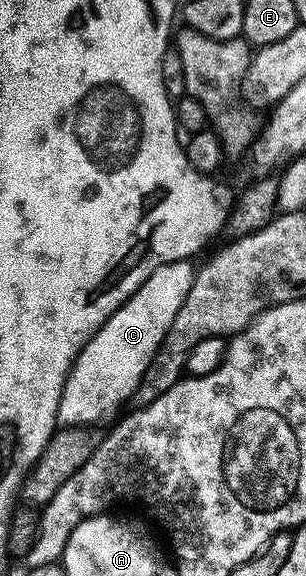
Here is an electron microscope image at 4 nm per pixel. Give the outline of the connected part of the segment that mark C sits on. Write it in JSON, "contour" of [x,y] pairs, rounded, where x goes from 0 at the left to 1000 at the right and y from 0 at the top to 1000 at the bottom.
{"contour":[[[601,451],[513,465],[474,493],[444,497],[441,505],[418,510],[408,530],[382,535],[382,542],[350,552],[346,563],[271,599],[232,632],[186,707],[209,741],[294,741],[294,733],[382,710],[454,675],[471,646],[520,609],[520,599],[552,576],[605,514],[618,514],[641,470],[641,464],[624,460],[621,453]]]}

